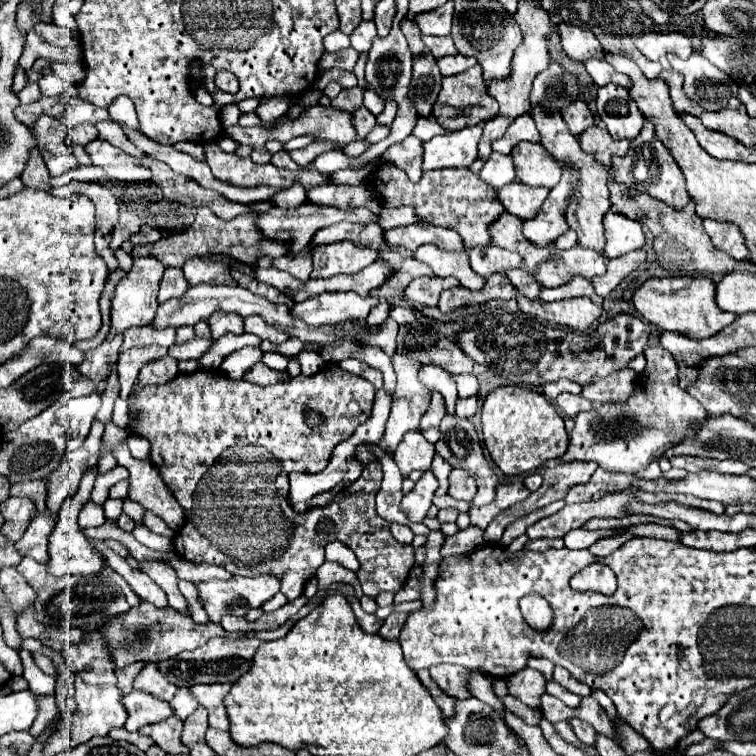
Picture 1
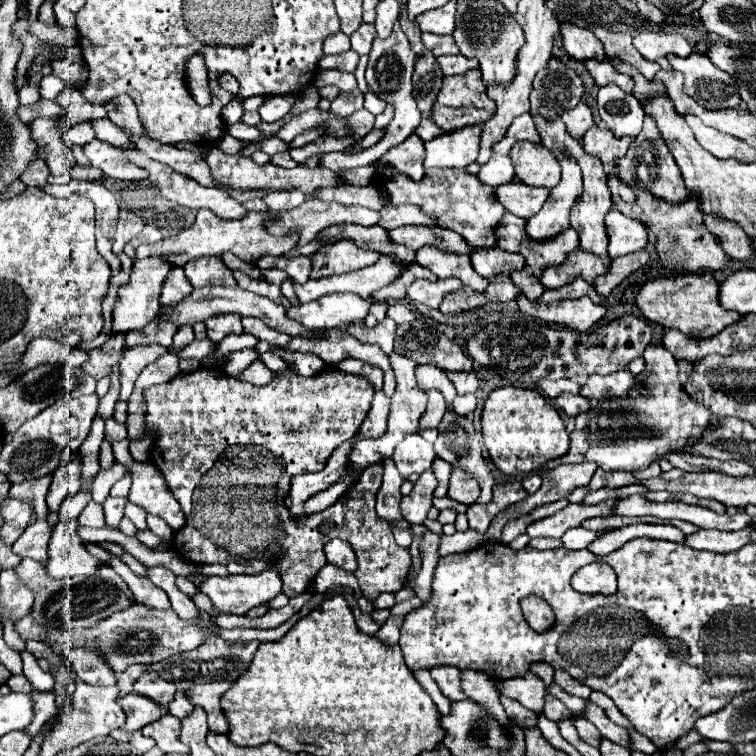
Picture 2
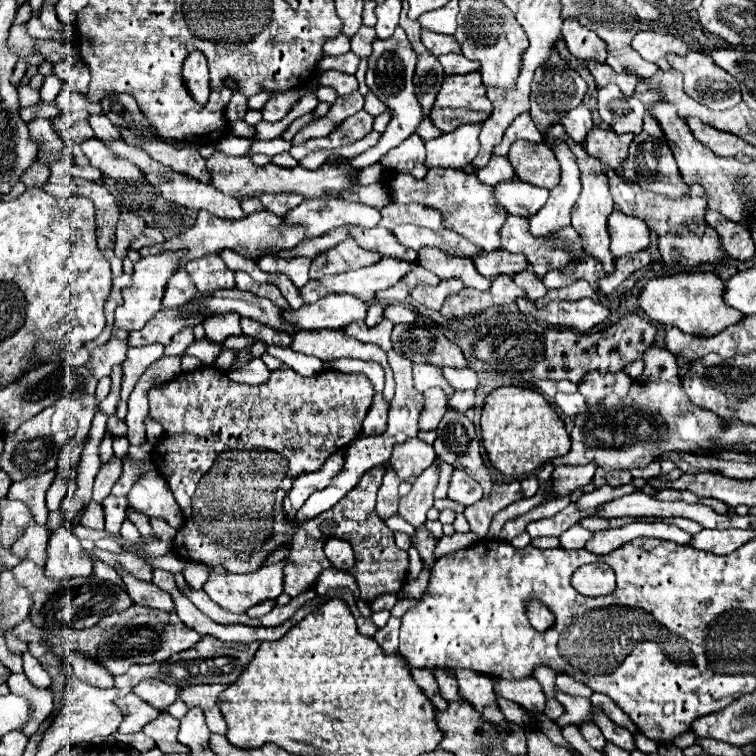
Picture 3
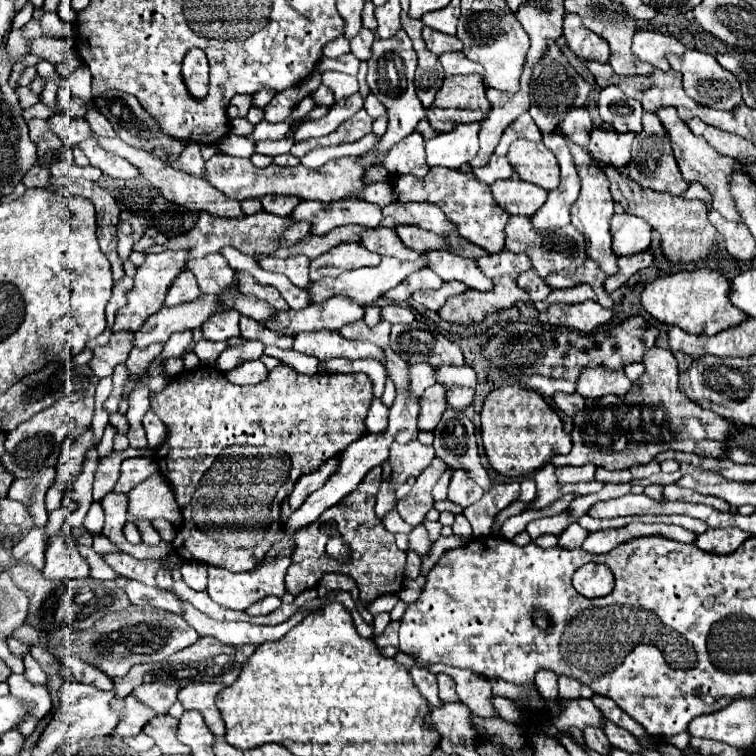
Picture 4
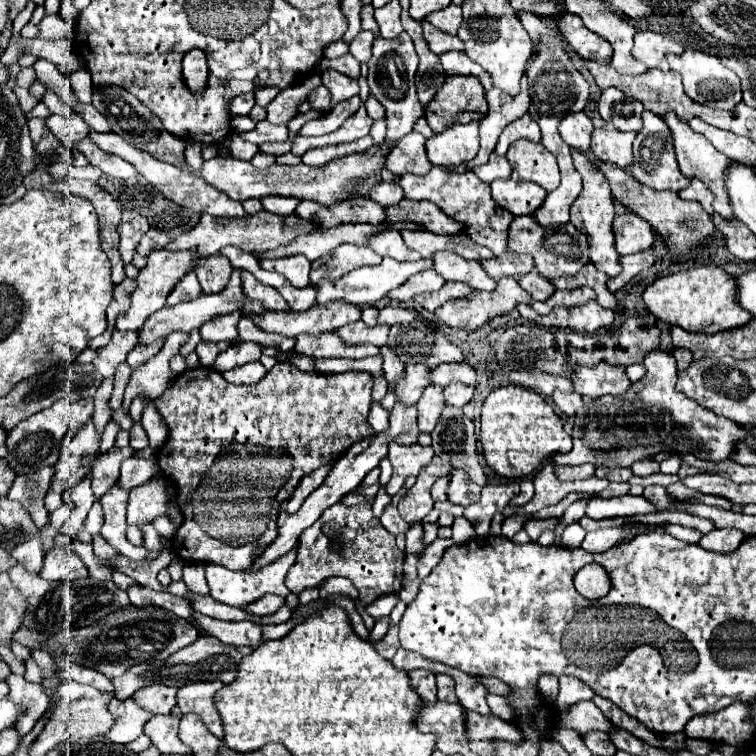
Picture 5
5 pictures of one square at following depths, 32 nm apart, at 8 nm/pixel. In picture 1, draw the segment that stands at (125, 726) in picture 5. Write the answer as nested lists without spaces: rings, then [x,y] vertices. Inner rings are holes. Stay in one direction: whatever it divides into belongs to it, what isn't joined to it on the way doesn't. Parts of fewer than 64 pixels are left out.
[[[130,692],[128,696],[124,696],[124,706],[128,710],[128,720],[124,728],[128,730],[138,730],[146,724],[154,724],[174,716],[174,708],[166,700],[160,700],[148,692]]]

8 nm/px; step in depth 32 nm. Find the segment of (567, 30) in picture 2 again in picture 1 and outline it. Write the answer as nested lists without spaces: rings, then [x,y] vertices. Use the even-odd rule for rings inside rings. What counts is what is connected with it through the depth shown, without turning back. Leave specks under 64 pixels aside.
[[[560,24],[560,40],[562,40],[562,50],[566,52],[568,58],[584,62],[590,58],[604,58],[604,50],[596,36],[580,26],[568,26]]]

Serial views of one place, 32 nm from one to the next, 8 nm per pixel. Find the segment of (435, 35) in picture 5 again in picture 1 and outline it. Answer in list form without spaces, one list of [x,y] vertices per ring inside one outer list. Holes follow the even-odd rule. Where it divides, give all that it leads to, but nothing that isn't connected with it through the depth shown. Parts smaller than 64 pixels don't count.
[[[422,36],[422,40],[430,48],[430,52],[432,52],[434,58],[442,58],[442,56],[458,52],[450,36]]]

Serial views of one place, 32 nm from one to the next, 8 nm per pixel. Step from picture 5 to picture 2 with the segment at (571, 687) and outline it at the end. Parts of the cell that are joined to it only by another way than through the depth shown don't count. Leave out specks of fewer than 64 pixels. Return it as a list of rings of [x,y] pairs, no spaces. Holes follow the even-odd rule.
[[[558,668],[558,670],[554,672],[554,682],[556,682],[558,686],[562,686],[566,692],[570,692],[570,694],[574,694],[574,696],[580,696],[580,698],[588,698],[590,692],[592,692],[586,684],[574,680],[574,678],[572,678],[570,674],[566,674],[562,668]]]

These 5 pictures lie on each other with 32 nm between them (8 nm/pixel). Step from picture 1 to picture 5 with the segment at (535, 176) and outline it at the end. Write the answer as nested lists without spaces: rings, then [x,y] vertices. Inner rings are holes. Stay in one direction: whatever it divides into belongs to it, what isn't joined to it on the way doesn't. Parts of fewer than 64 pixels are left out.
[[[530,140],[512,142],[506,158],[512,170],[522,180],[534,182],[548,192],[558,188],[560,184],[558,162],[554,160],[552,152],[546,152],[542,142],[530,142]]]

